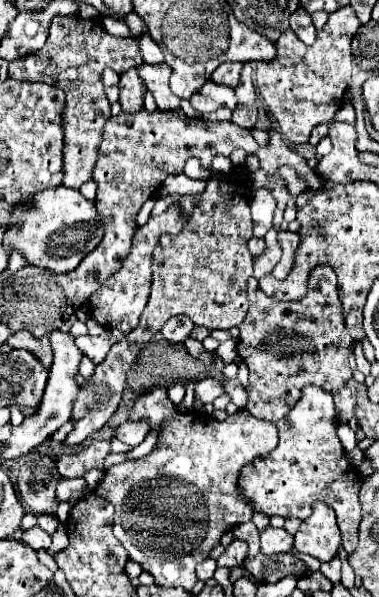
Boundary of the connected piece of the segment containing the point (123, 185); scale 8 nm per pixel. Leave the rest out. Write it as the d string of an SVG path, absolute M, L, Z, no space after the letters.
M145 108L135 112L135 114L121 112L117 116L111 116L105 122L103 142L99 146L99 158L97 158L95 170L93 170L93 180L99 186L97 188L97 210L101 212L101 220L103 220L103 226L105 226L105 238L91 254L87 254L83 258L79 268L75 268L73 272L55 274L55 272L47 270L47 278L43 278L43 282L35 282L35 286L31 286L31 294L35 294L35 298L39 298L39 294L51 294L51 310L47 310L47 314L43 314L43 322L51 322L51 326L63 326L69 320L69 316L81 304L89 302L91 294L109 276L113 276L121 268L121 262L125 260L125 256L131 250L131 238L135 234L135 214L145 204L145 200L149 200L161 188L163 180L169 174L181 174L183 168L185 168L185 162L189 158L199 158L201 166L205 170L209 170L211 160L215 156L231 156L231 152L237 150L237 148L243 148L245 152L257 152L259 144L251 138L249 130L243 130L233 122L203 122L203 120L195 120L195 118L185 116L181 110L147 112Z

